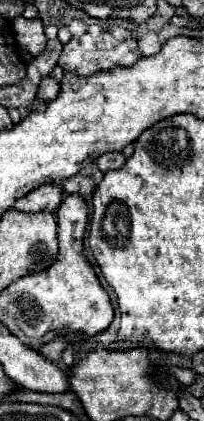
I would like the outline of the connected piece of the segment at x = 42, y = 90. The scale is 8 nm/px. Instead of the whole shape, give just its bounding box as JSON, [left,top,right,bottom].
[37,76,59,102]

